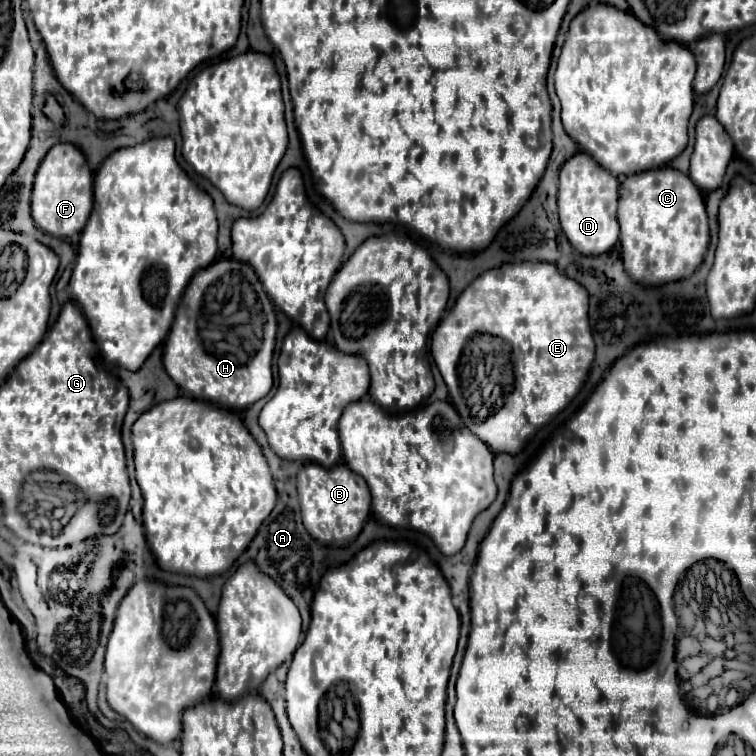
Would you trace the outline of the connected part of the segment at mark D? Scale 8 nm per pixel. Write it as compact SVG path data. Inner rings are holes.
M587 153L573 155L559 175L559 219L569 243L581 251L581 255L601 255L609 251L619 239L617 223L617 197L619 181L605 171Z

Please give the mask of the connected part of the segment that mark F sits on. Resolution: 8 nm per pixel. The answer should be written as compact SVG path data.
M71 143L53 145L47 151L35 175L31 195L31 217L35 225L53 237L69 239L83 231L89 219L91 205L93 205L93 175L91 169L87 167L83 153Z

